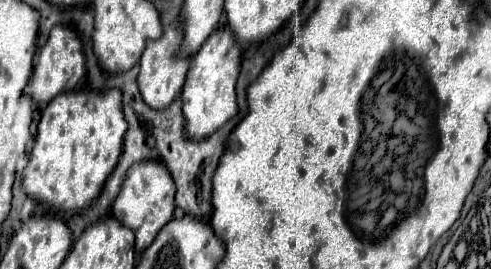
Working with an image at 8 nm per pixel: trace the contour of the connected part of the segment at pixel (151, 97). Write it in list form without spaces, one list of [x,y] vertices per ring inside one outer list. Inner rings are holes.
[[[169,24],[169,26],[165,26],[161,40],[149,42],[145,46],[145,52],[139,60],[139,68],[141,68],[139,76],[137,76],[139,92],[141,92],[143,102],[155,110],[167,108],[179,96],[179,92],[183,88],[183,80],[189,70],[189,60],[173,60],[173,44],[177,44],[177,32],[173,32],[173,24]]]

